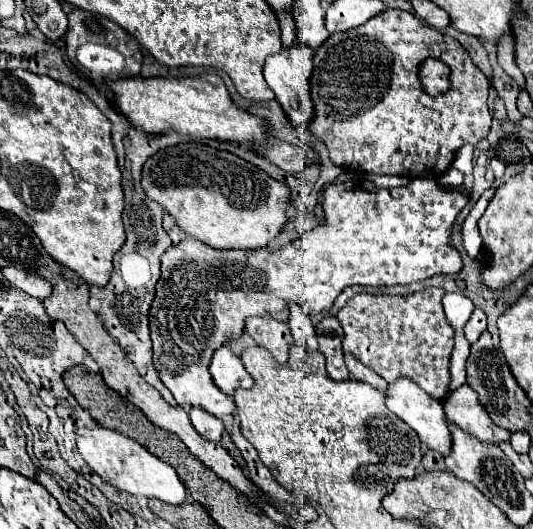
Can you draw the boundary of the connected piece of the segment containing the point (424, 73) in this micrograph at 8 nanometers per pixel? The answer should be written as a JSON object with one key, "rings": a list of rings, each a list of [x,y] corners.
{"rings":[[[425,59],[419,65],[419,81],[423,85],[423,91],[427,95],[443,95],[449,91],[451,81],[449,81],[449,67],[439,61],[439,59]]]}

